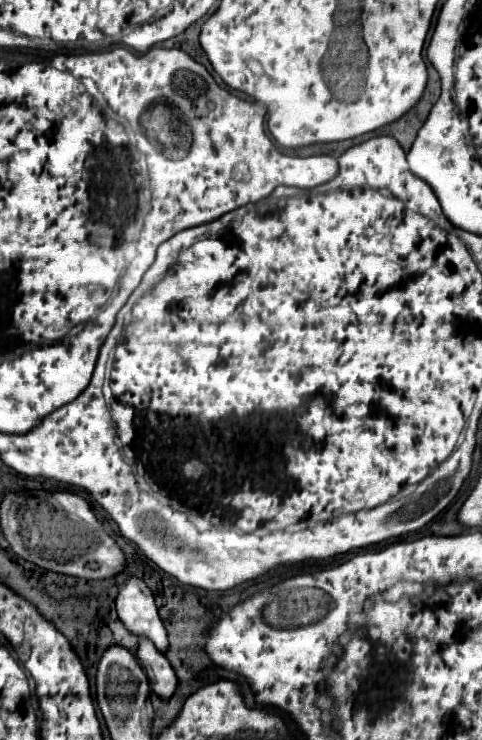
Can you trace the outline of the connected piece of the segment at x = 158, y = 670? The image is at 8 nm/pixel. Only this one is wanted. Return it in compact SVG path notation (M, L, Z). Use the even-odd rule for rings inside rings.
M140 638L136 658L142 666L142 670L148 676L150 688L160 696L160 698L170 698L176 690L176 674L168 662L168 658L152 644L148 638Z

